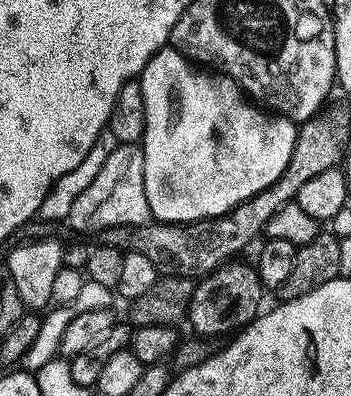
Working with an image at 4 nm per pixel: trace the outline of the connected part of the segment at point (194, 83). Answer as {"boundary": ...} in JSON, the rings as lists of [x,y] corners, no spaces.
{"boundary":[[[168,45],[147,62],[137,82],[145,101],[145,133],[141,140],[145,197],[158,222],[196,223],[199,219],[215,219],[233,210],[241,201],[261,193],[261,189],[273,185],[273,181],[285,173],[295,152],[296,124],[271,113],[262,115],[234,79],[200,69],[191,59]]]}

